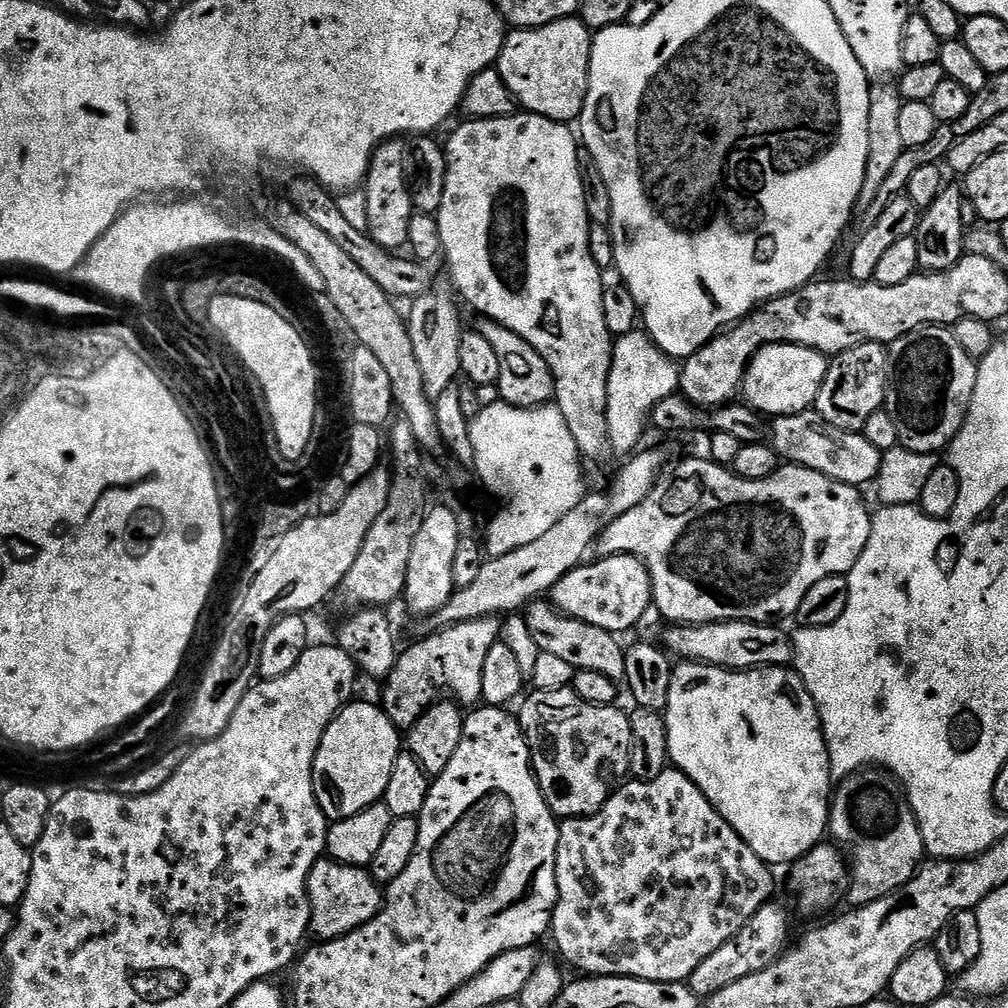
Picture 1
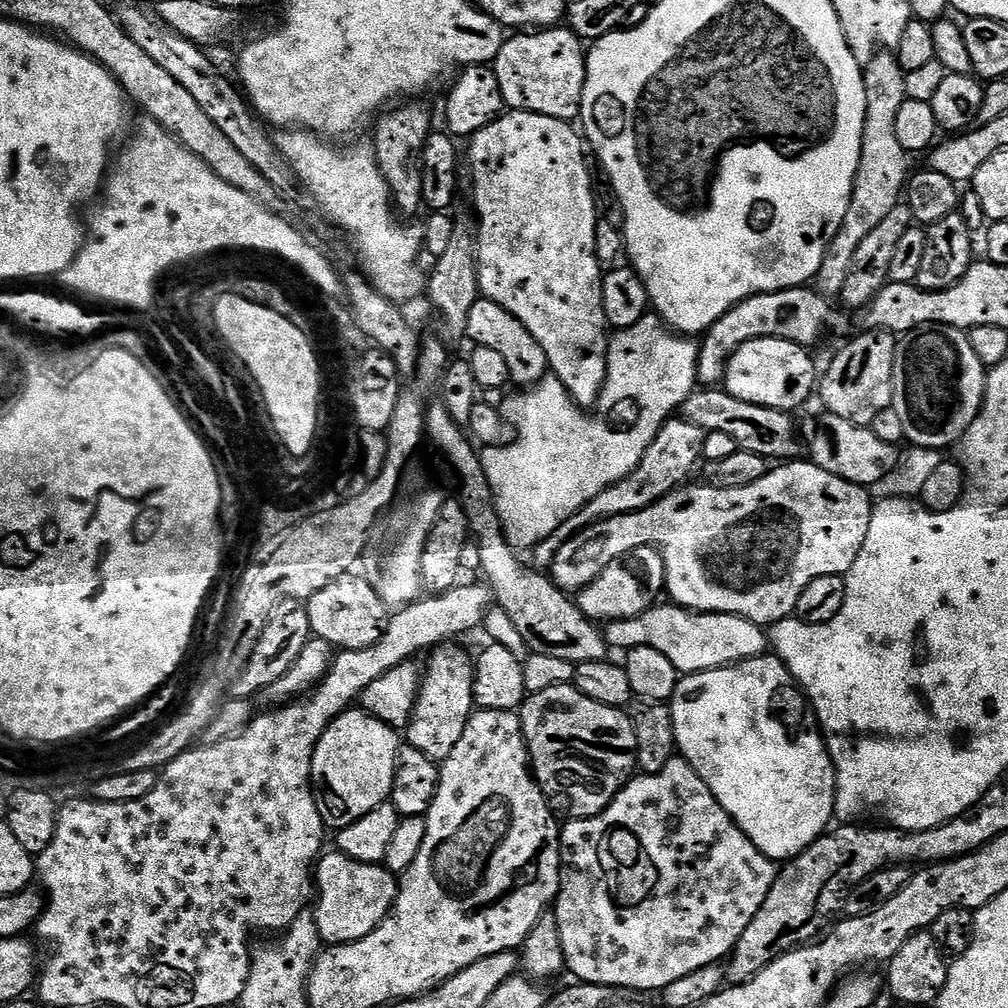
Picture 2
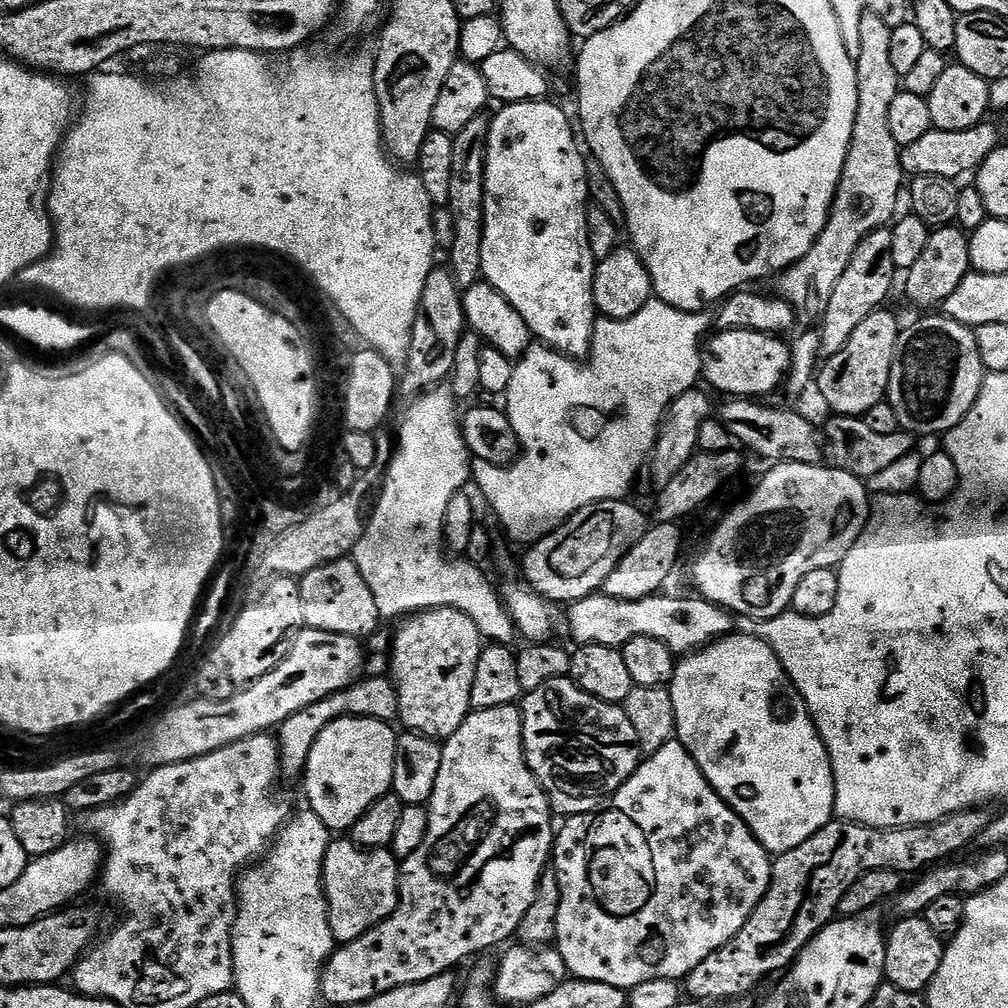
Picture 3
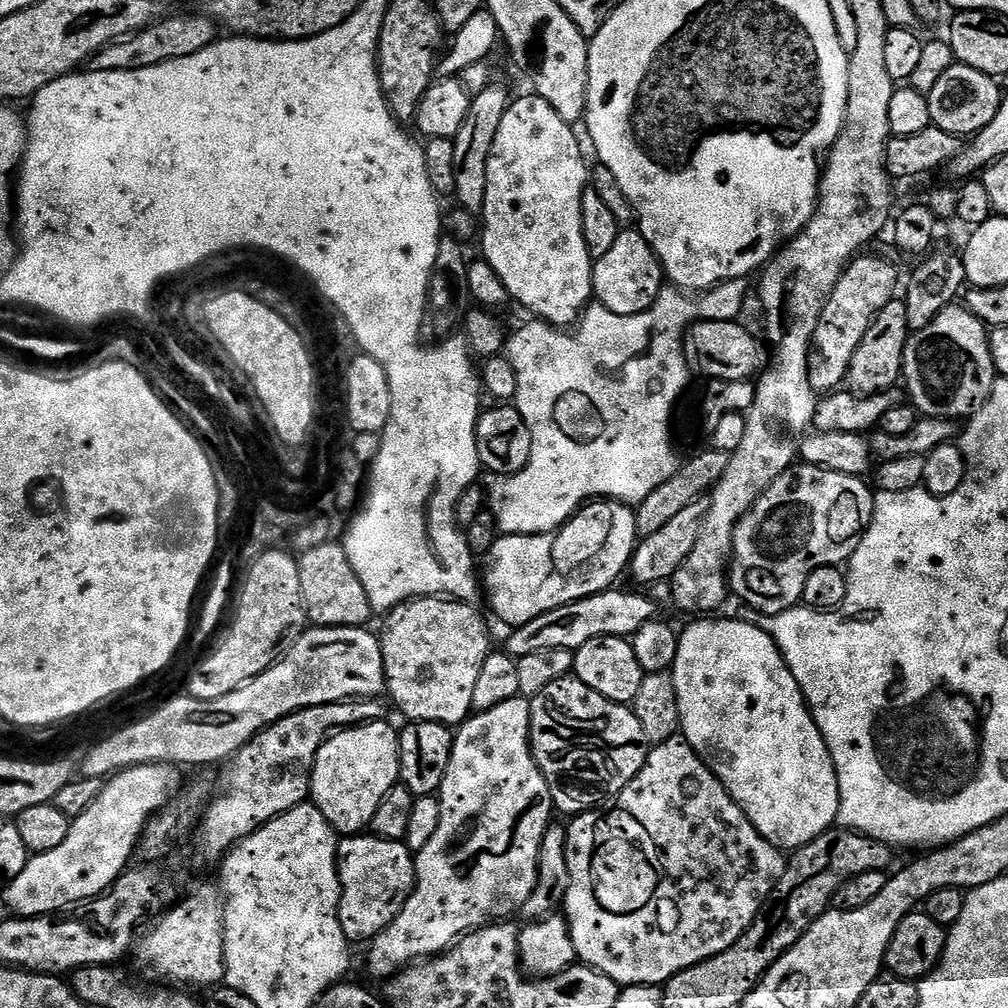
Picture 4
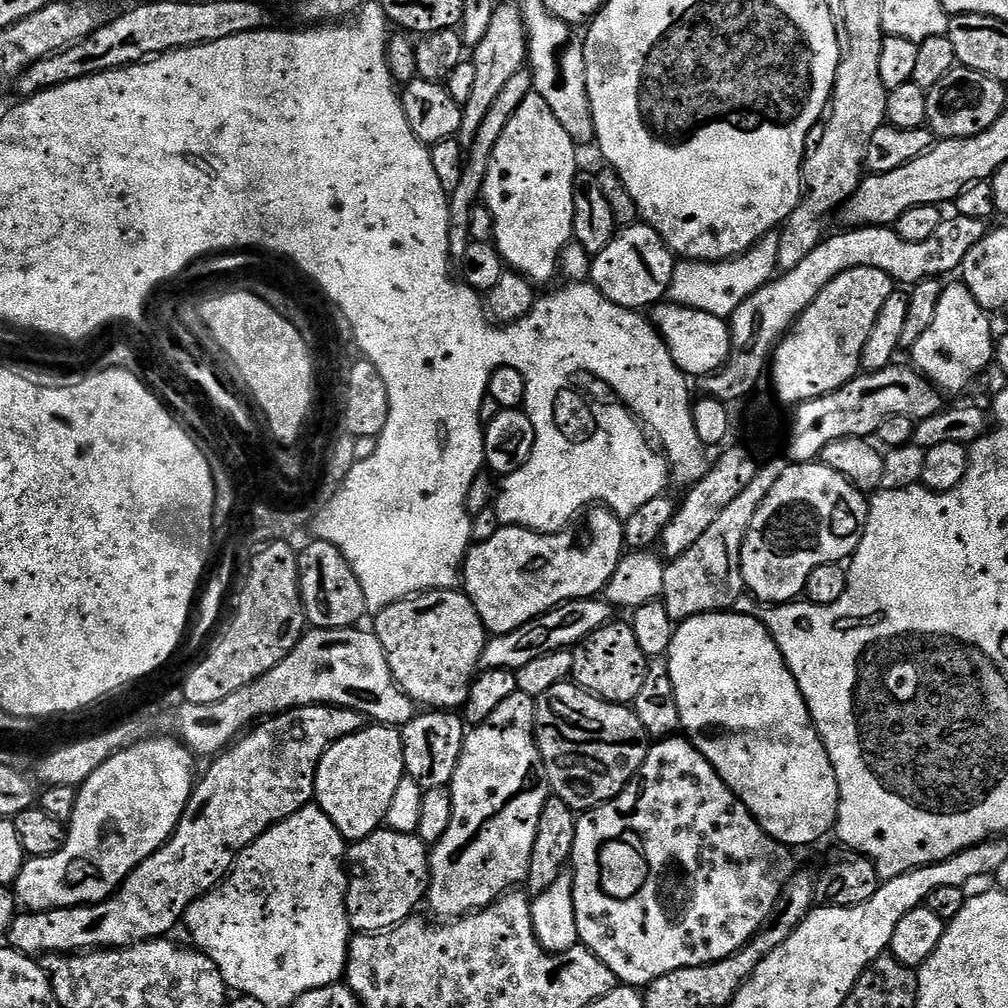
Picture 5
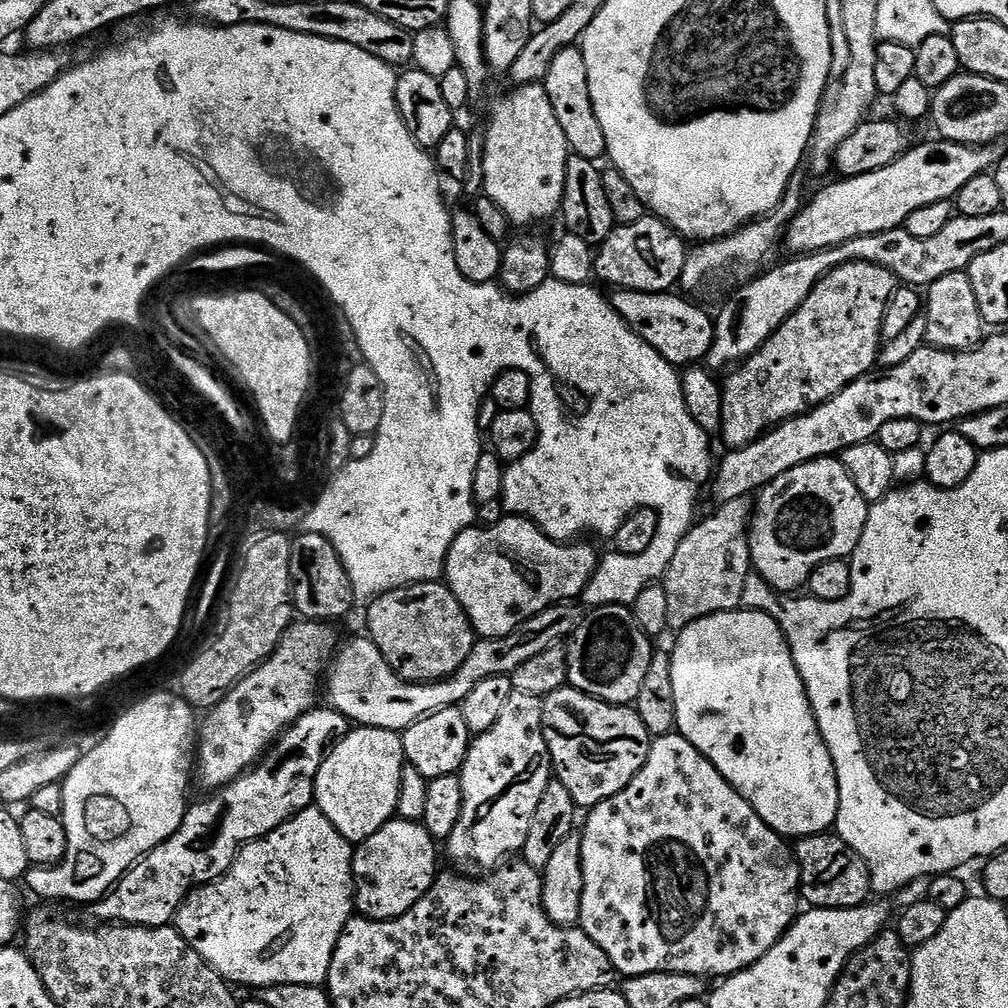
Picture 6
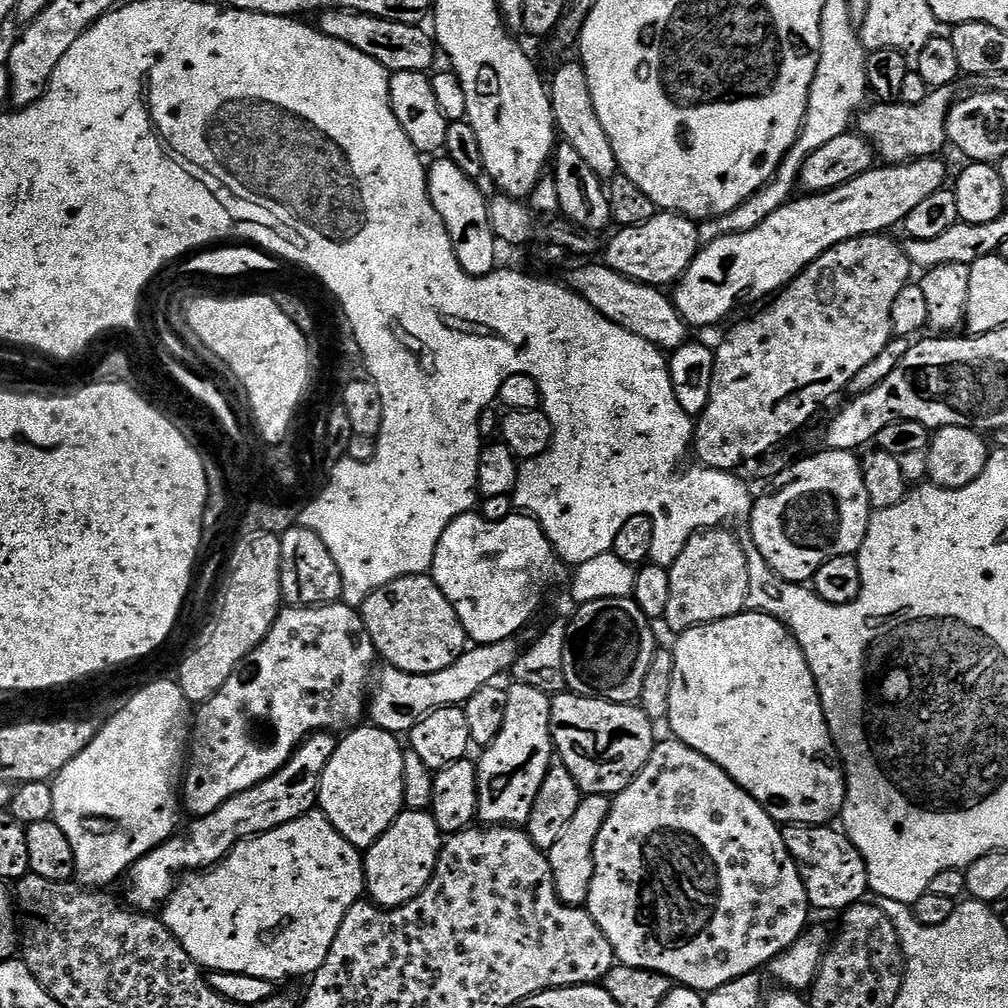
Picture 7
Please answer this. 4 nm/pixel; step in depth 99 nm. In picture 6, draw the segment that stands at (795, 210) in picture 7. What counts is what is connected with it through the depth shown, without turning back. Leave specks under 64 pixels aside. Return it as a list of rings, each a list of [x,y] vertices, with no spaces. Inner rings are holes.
[[[935,138],[929,144],[909,147],[890,166],[882,166],[882,170],[870,170],[870,174],[861,176],[846,176],[837,179],[837,184],[828,184],[813,200],[809,199],[801,208],[800,213],[788,223],[786,229],[786,244],[788,240],[789,253],[803,254],[817,252],[823,248],[833,248],[842,242],[850,242],[854,238],[862,238],[866,234],[882,234],[882,230],[894,230],[907,225],[910,214],[921,206],[930,206],[930,202],[952,200],[970,182],[970,178],[978,178],[989,170],[995,169],[1001,159],[999,143],[987,146],[959,144],[953,140]]]

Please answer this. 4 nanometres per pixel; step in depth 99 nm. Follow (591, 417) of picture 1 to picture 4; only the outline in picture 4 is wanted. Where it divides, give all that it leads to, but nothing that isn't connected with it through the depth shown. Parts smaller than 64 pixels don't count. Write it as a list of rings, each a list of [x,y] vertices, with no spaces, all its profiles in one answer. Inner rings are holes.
[[[527,94],[520,101],[515,101],[514,110],[508,111],[502,118],[502,126],[498,126],[498,134],[494,138],[492,153],[486,166],[486,202],[482,213],[482,240],[484,236],[483,259],[490,266],[494,266],[494,274],[502,278],[502,286],[506,286],[509,297],[517,300],[526,311],[537,320],[543,320],[546,324],[554,324],[558,328],[567,329],[575,325],[584,315],[584,309],[593,299],[592,294],[592,266],[594,257],[588,253],[586,238],[582,234],[582,194],[590,184],[590,168],[584,165],[584,152],[580,149],[580,140],[576,137],[577,129],[573,125],[562,122],[558,114],[554,114],[554,106],[535,94]]]

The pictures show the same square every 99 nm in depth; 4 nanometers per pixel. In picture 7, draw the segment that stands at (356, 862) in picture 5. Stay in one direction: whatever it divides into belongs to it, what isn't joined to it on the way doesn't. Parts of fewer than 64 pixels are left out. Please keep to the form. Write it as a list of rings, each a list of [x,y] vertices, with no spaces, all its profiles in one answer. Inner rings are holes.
[[[401,811],[396,821],[363,853],[367,899],[378,908],[397,908],[418,898],[436,873],[444,841],[431,811]]]

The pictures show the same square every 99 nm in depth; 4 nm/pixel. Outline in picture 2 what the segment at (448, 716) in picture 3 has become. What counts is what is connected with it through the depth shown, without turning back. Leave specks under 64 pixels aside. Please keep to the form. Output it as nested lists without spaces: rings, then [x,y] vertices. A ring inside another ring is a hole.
[[[444,642],[431,649],[432,657],[429,658],[428,665],[423,665],[420,693],[412,711],[412,721],[406,729],[407,744],[414,746],[414,750],[422,750],[426,758],[437,762],[450,758],[474,711],[474,660],[457,644],[459,643]]]

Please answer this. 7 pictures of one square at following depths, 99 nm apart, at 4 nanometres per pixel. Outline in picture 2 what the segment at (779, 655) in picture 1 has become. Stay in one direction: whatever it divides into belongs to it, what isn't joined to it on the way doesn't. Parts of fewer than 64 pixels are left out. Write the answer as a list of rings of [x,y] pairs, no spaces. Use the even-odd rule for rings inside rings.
[[[671,602],[657,603],[634,618],[607,621],[603,634],[612,650],[627,650],[638,646],[662,650],[662,654],[674,662],[677,672],[681,674],[740,664],[755,656],[765,655],[770,648],[769,633],[756,620],[747,620],[725,612],[696,612],[692,608],[682,608]]]

